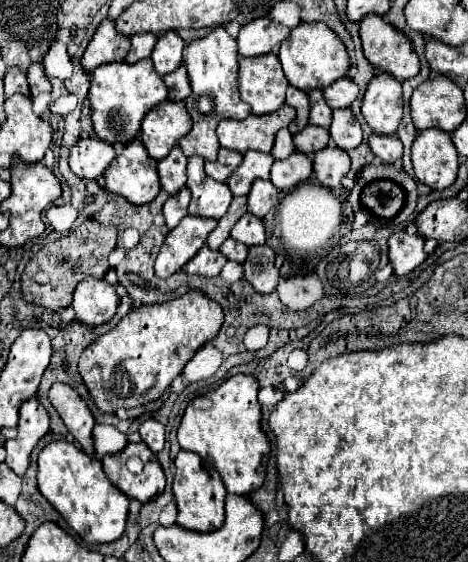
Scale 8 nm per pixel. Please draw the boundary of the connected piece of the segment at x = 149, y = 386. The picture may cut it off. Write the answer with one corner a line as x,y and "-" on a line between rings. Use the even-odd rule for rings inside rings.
189,291
161,305
141,305
131,309
109,333
95,339
83,351
79,373
103,413
115,413
119,407
131,409
145,405
163,395
185,363
217,335
221,325
221,305
203,291

